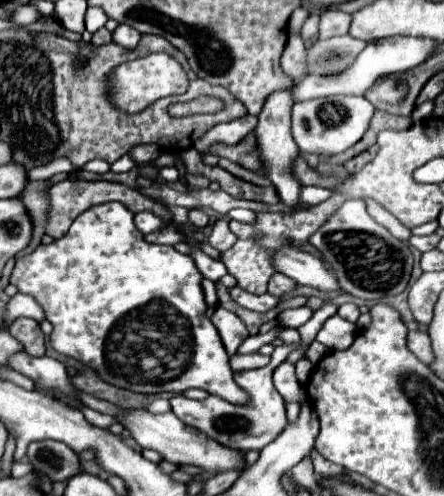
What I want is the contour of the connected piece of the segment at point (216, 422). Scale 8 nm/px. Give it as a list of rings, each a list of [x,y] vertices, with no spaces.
[[[324,304],[322,308],[318,308],[314,312],[314,316],[302,324],[298,328],[302,340],[298,344],[288,344],[288,346],[276,346],[276,350],[272,352],[270,364],[266,364],[264,368],[256,368],[256,370],[246,370],[246,372],[234,372],[234,382],[250,396],[250,404],[246,408],[238,408],[238,404],[230,404],[228,400],[222,400],[220,396],[210,394],[204,400],[190,400],[184,394],[176,394],[170,402],[172,402],[172,412],[188,426],[194,426],[198,430],[202,430],[204,434],[208,434],[210,438],[214,438],[216,442],[230,446],[230,448],[238,448],[242,452],[248,450],[262,450],[266,444],[270,444],[280,432],[282,428],[286,428],[288,420],[286,420],[286,402],[284,398],[278,394],[278,390],[272,384],[272,372],[274,368],[286,360],[286,356],[298,348],[300,344],[310,344],[316,336],[316,332],[322,328],[322,324],[334,316],[338,310],[338,306],[334,304]]]

